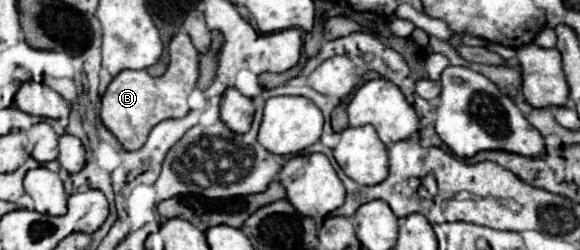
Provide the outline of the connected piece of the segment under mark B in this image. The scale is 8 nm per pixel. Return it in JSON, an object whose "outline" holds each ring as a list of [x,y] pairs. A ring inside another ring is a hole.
{"outline":[[[179,32],[169,44],[169,56],[171,62],[163,76],[153,78],[147,74],[147,70],[123,70],[107,86],[105,98],[101,98],[101,122],[115,134],[125,150],[139,150],[145,144],[149,130],[161,120],[183,118],[189,112],[187,98],[197,84],[199,54],[193,48],[189,36],[185,32]]]}

